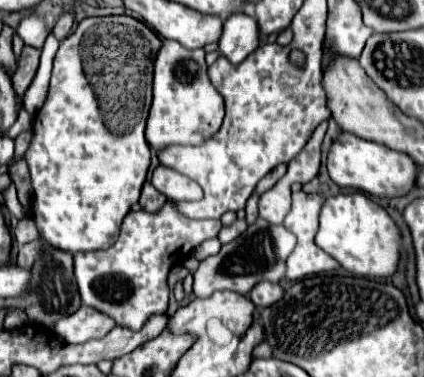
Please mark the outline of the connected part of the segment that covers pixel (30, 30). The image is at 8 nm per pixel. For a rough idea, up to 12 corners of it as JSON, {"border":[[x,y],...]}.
{"border":[[24,18],[16,34],[42,50],[48,32],[44,20]]}

